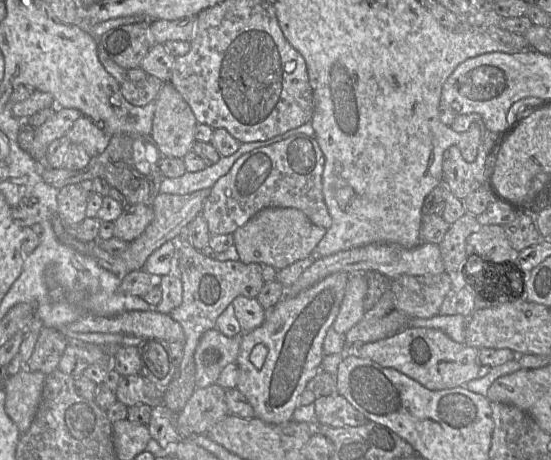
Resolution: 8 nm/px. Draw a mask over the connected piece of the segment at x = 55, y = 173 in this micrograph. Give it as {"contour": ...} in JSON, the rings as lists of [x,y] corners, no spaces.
{"contour":[[[117,133],[111,136],[107,148],[91,158],[87,166],[79,170],[66,168],[45,168],[41,170],[43,180],[61,189],[69,184],[78,184],[85,180],[100,177],[109,185],[120,191],[128,205],[145,204],[153,206],[154,199],[160,193],[160,185],[165,177],[160,169],[162,155],[151,135],[136,133]]]}

